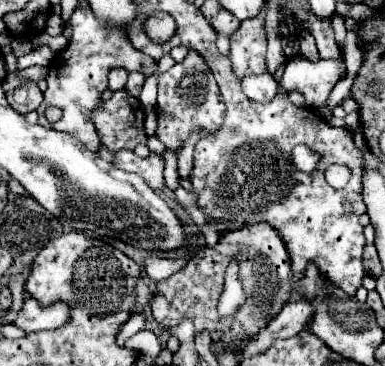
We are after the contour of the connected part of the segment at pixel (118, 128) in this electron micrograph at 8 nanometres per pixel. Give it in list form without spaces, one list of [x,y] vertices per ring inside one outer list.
[[[124,89],[116,91],[100,111],[94,111],[92,119],[102,145],[110,151],[134,149],[148,139],[144,131],[144,109],[140,101]]]

